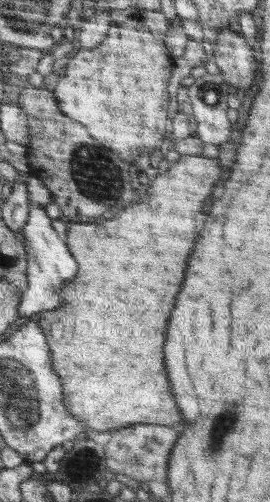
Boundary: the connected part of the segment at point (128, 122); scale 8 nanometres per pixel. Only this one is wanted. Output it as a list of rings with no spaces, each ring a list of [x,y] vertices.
[[[137,16],[121,24],[111,24],[107,38],[97,47],[81,48],[70,55],[60,65],[62,75],[53,94],[63,115],[83,124],[94,140],[114,151],[123,160],[131,162],[141,154],[141,150],[160,148],[163,142],[163,134],[166,133],[167,104],[169,104],[167,84],[171,69],[173,62],[165,44],[155,40],[149,34],[149,29],[139,22]]]

